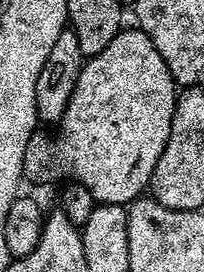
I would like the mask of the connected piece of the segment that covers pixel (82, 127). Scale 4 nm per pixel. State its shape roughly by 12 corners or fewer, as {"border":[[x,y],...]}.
{"border":[[137,27],[83,64],[29,181],[143,196],[176,82]]}

